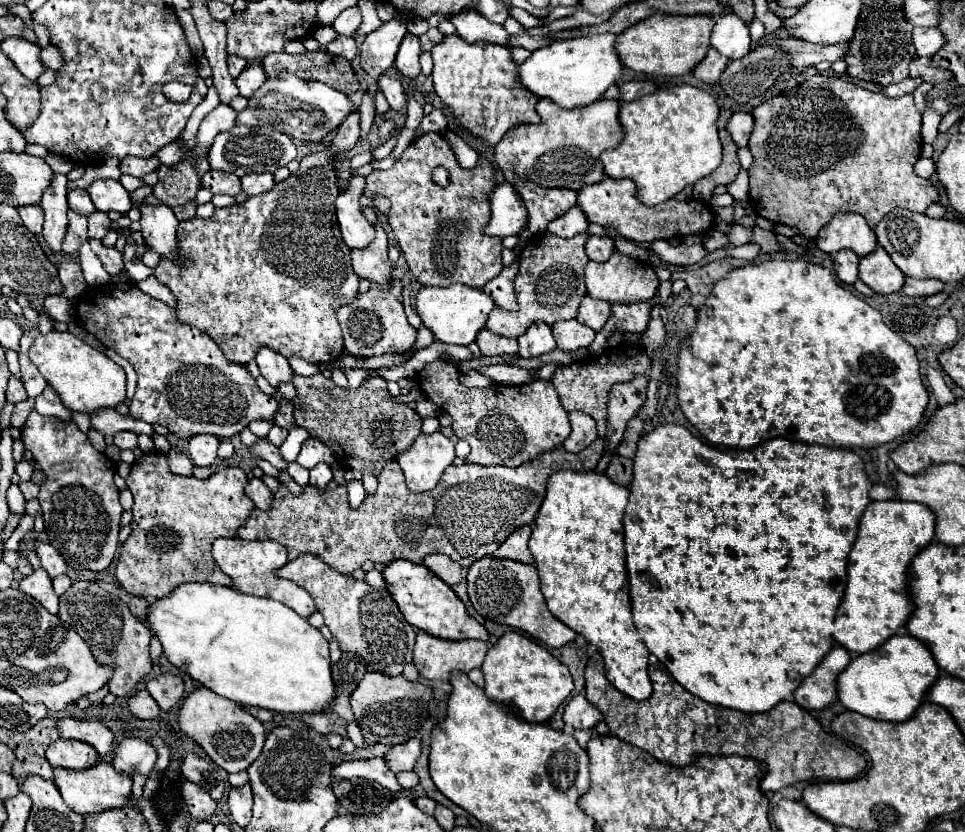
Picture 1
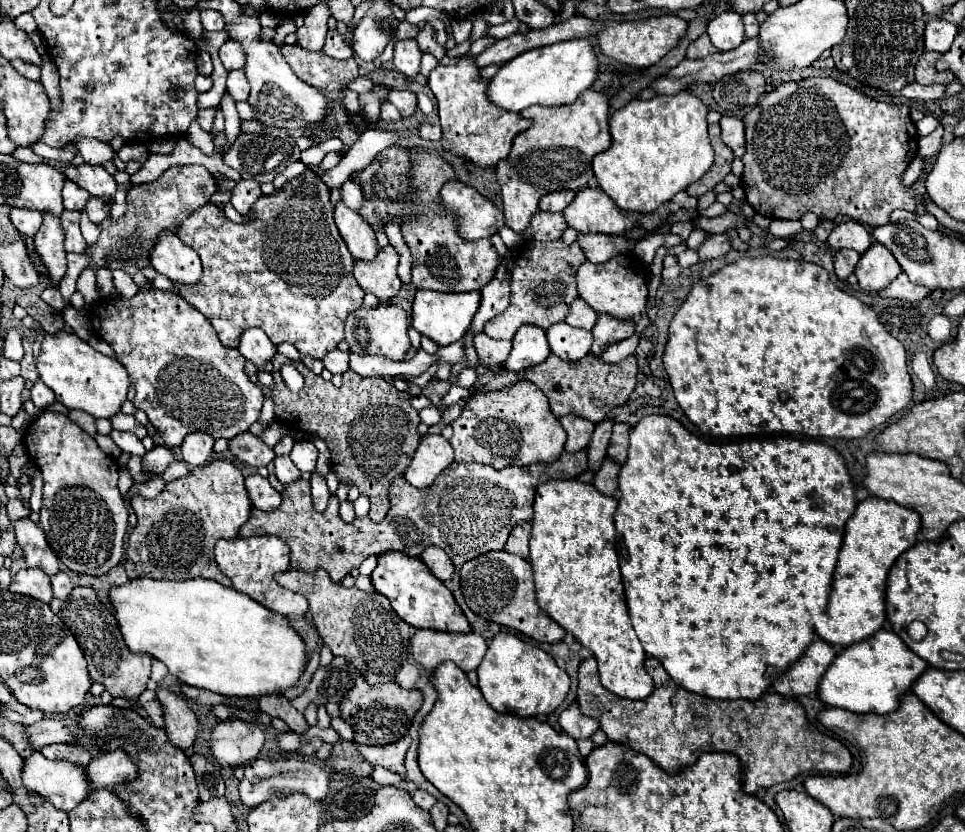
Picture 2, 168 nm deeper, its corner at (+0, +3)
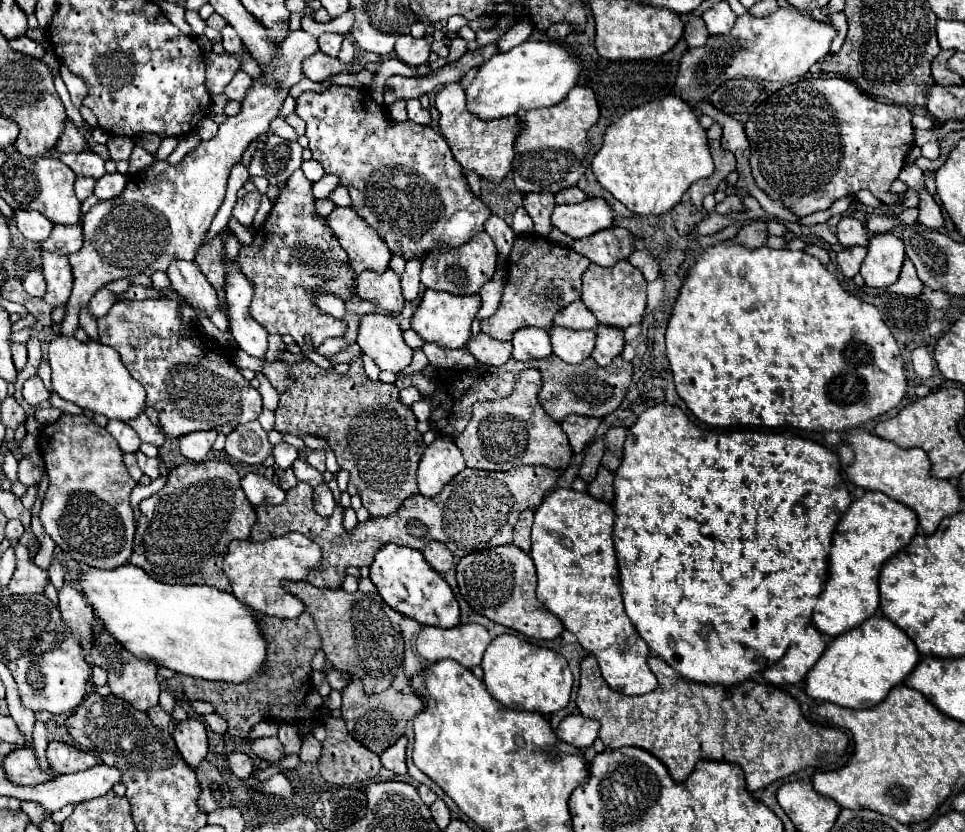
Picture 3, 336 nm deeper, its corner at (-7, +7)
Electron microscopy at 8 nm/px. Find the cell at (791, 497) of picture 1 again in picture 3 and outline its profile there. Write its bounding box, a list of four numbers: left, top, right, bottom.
[614,404,852,686]

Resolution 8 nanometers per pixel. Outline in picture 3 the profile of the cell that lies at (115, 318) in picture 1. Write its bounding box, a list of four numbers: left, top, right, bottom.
[98,298,262,438]

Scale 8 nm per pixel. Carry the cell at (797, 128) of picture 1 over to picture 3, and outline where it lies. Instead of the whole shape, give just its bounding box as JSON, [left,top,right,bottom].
[744,76,914,218]

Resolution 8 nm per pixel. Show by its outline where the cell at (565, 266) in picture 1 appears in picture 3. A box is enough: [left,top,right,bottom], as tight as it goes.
[480,236,590,340]

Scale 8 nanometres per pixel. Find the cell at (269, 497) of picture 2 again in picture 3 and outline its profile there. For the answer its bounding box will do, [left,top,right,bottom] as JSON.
[242,472,286,506]

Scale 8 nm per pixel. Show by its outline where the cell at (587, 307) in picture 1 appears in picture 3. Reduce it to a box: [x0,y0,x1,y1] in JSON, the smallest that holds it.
[552,300,598,330]

